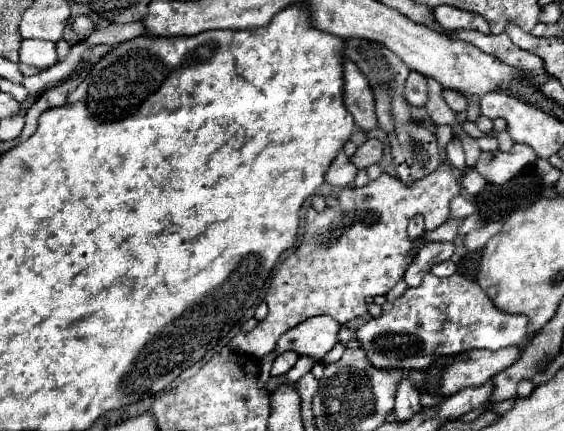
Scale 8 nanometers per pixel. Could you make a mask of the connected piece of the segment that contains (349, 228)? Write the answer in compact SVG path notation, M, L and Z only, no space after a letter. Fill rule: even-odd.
M443 163L437 167L437 171L415 183L415 187L407 187L397 177L381 173L381 177L377 177L365 187L345 187L337 195L339 199L337 207L325 207L323 211L309 209L305 213L305 235L301 245L277 267L271 285L267 289L265 295L265 303L269 307L267 317L261 323L257 323L257 327L251 333L237 333L229 341L231 351L265 357L275 349L277 339L285 331L303 323L309 317L331 315L335 321L343 325L355 317L365 315L367 297L387 295L387 291L401 279L401 275L411 263L409 257L411 241L407 237L409 219L421 213L425 219L429 219L429 229L437 229L441 223L447 221L449 201L459 193L459 189L461 185L457 183L457 173L453 173L453 169L447 163Z

